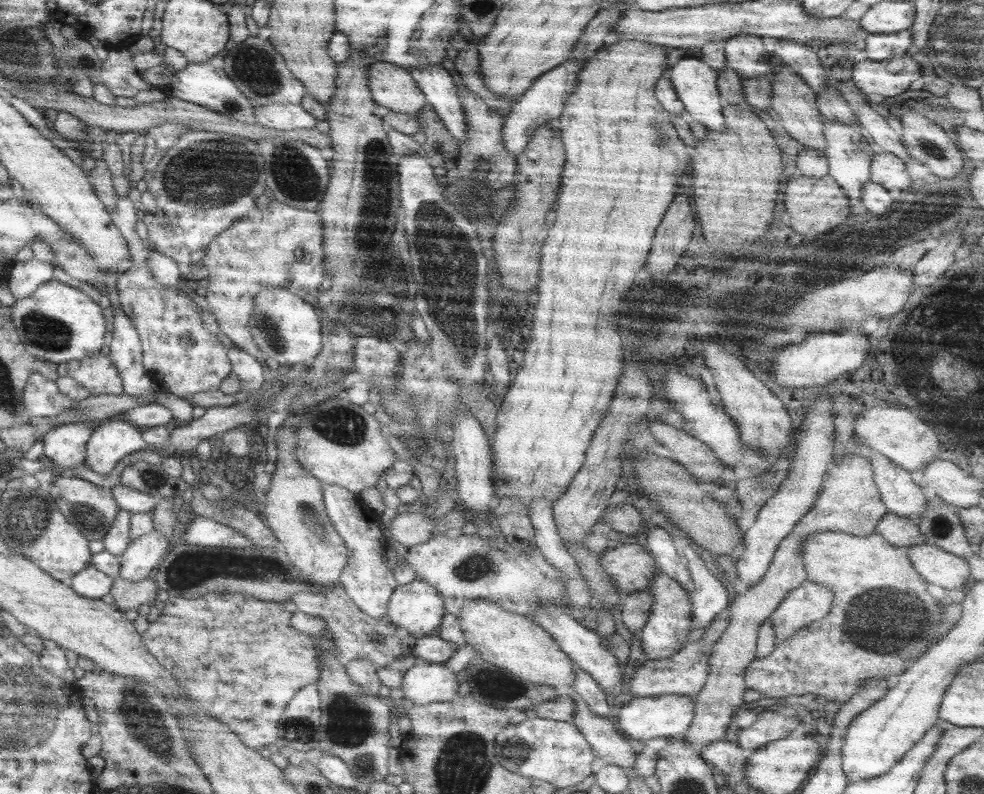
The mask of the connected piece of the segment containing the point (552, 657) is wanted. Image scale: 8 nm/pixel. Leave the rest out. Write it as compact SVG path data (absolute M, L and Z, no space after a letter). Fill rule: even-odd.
M485 600L468 601L459 612L459 625L464 640L476 650L477 657L488 664L507 670L521 681L550 686L573 686L576 666L560 650L548 631L540 628L531 618L504 610Z

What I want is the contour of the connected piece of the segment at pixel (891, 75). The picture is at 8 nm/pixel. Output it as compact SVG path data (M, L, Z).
M905 54L894 60L858 62L852 70L854 84L864 94L880 94L880 96L898 96L908 88L915 88L919 80L921 66L916 60Z

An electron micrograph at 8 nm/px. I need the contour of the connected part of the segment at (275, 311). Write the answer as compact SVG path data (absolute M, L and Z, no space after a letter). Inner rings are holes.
M281 288L260 290L253 300L253 309L248 324L259 351L264 352L266 358L274 358L278 364L293 366L303 362L309 366L321 349L322 331L319 311L315 306L289 290Z

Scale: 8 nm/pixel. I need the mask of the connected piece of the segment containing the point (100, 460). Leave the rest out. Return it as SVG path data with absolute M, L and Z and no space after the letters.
M113 418L104 421L86 444L84 465L91 471L107 476L125 456L146 447L141 430Z

